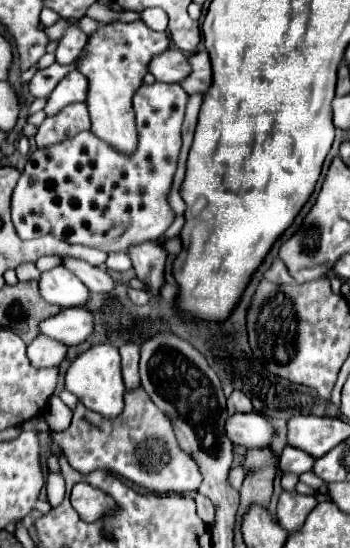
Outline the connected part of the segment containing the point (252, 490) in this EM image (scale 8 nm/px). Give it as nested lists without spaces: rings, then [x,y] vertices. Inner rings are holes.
[[[270,448],[248,450],[244,466],[254,472],[246,476],[246,480],[240,488],[240,508],[238,508],[238,516],[236,516],[238,524],[242,522],[242,516],[250,506],[260,504],[266,508],[270,504],[272,482],[274,482],[274,474],[276,474],[274,454],[270,452]]]

